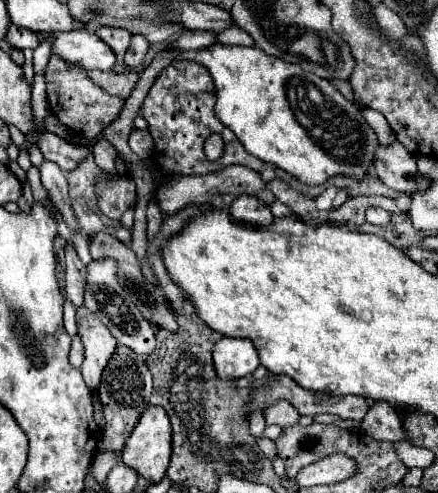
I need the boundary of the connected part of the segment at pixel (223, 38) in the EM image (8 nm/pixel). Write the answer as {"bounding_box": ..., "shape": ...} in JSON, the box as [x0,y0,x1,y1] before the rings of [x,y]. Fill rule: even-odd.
{"bounding_box":[217,27,253,47],"shape":[[[231,27],[231,29],[221,31],[217,43],[225,43],[225,45],[245,45],[245,47],[251,47],[253,45],[251,37],[243,29],[239,29],[239,27]]]}

